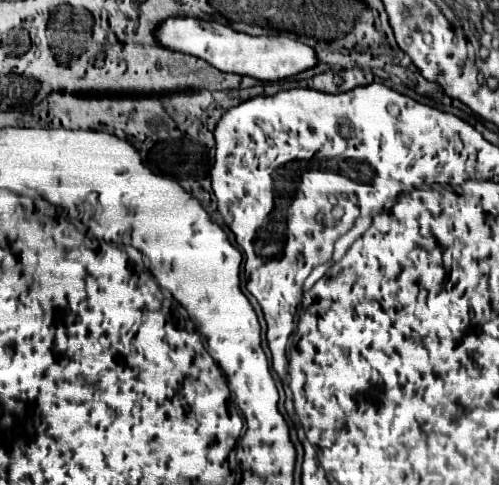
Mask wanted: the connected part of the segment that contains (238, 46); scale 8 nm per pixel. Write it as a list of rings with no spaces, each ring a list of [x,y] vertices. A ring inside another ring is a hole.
[[[171,16],[165,22],[157,24],[153,34],[161,46],[173,52],[201,58],[221,72],[253,76],[269,82],[283,80],[317,64],[313,50],[303,42],[291,40],[287,36],[249,36],[243,32],[233,32],[229,26],[223,26],[219,22],[193,16]]]

